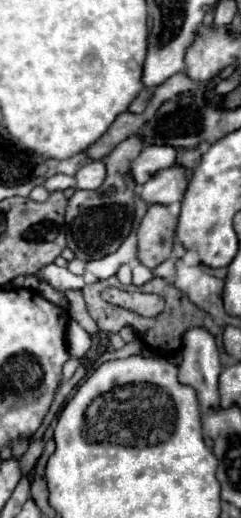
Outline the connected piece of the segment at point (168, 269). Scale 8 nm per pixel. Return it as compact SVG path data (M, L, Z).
M167 260L167 262L159 264L159 266L153 270L153 274L159 276L159 278L165 278L165 280L171 280L171 278L175 276L175 262Z

